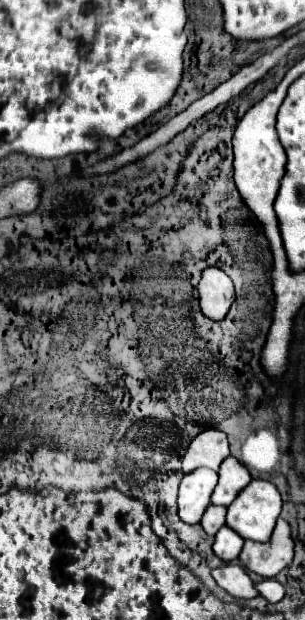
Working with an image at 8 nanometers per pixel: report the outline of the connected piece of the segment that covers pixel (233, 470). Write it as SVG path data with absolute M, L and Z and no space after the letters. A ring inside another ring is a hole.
M228 456L222 466L220 466L220 480L212 492L212 504L220 504L220 506L230 506L230 502L238 496L238 492L248 486L250 472L234 458Z

